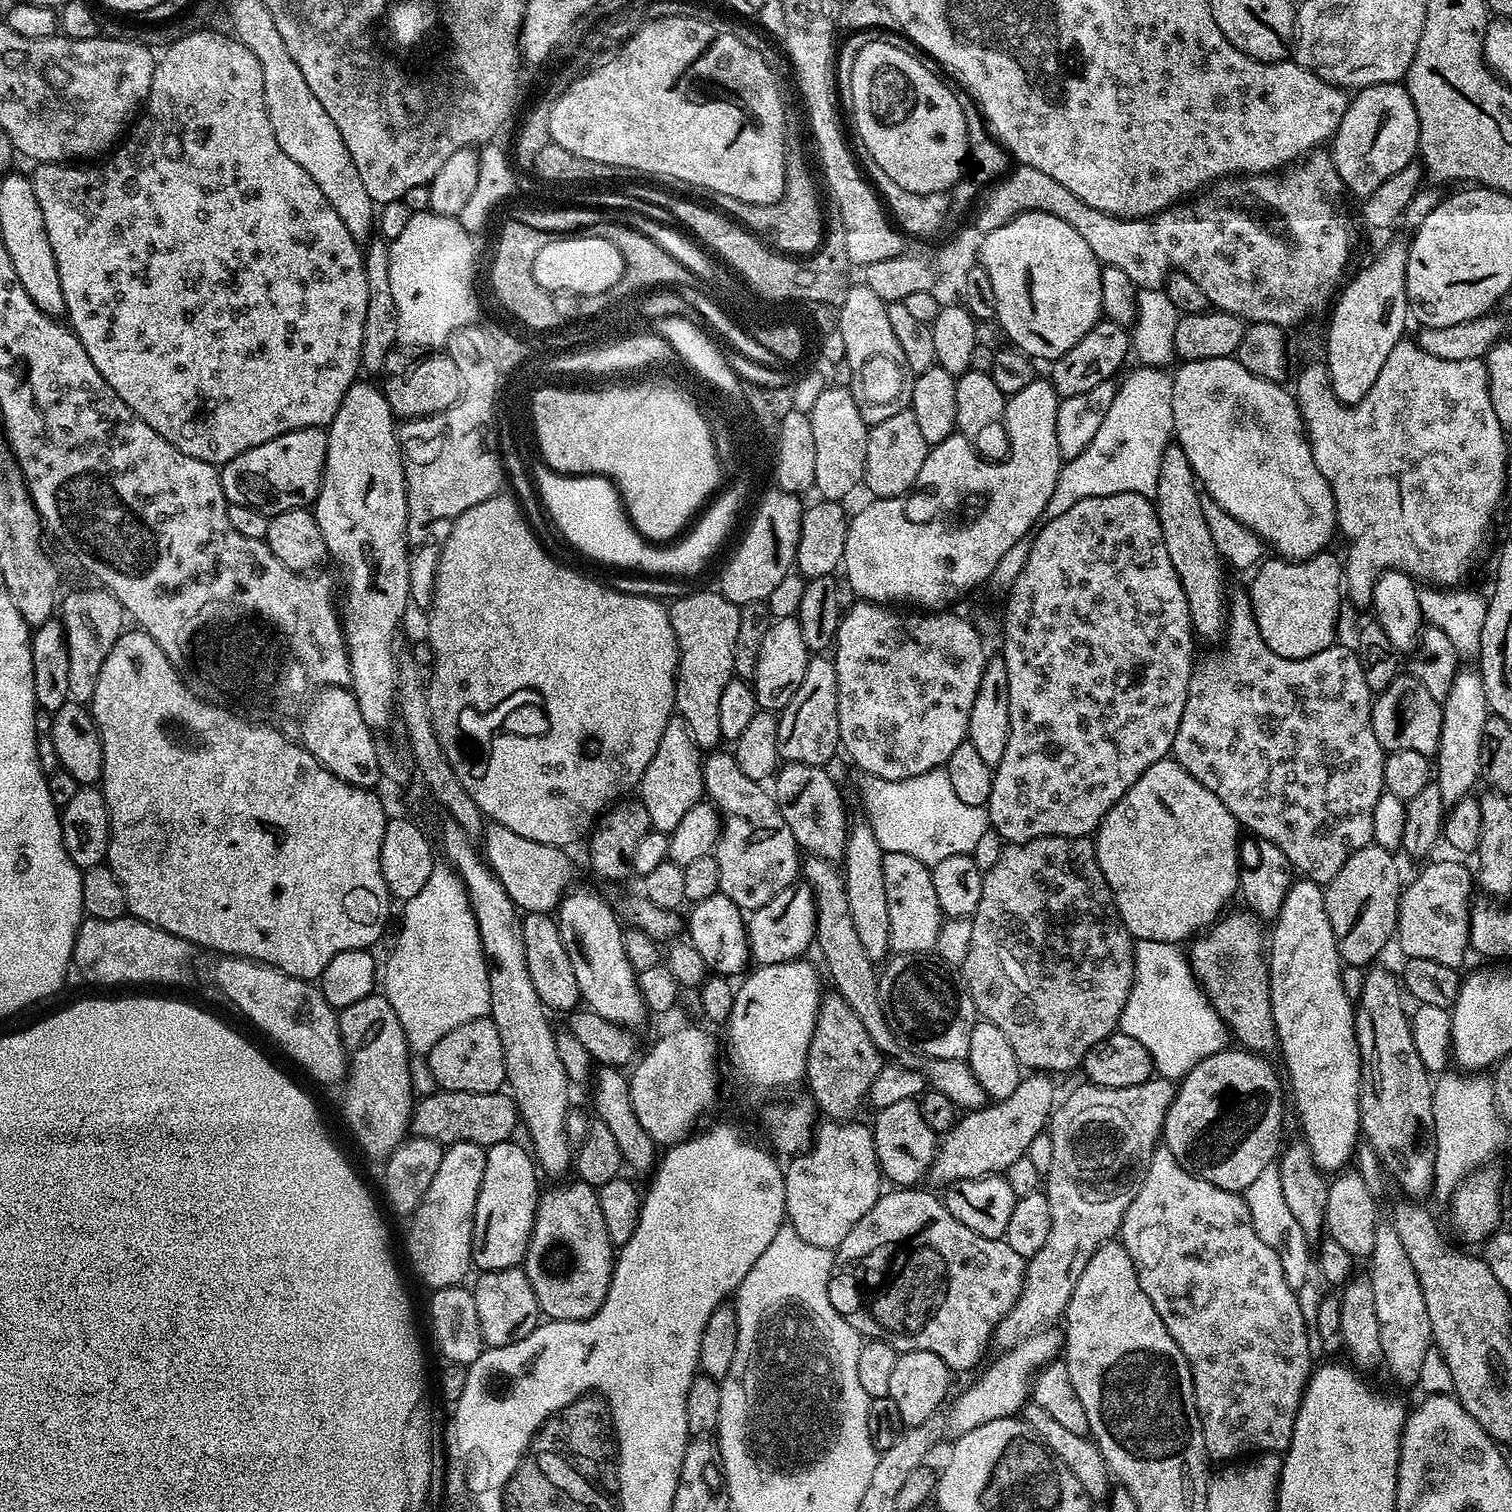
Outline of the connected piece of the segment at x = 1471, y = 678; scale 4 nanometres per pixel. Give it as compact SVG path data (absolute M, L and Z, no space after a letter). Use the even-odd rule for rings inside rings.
M1461 670L1450 686L1450 694L1442 701L1442 734L1434 757L1434 782L1442 794L1445 809L1453 808L1463 796L1473 791L1476 780L1481 779L1480 755L1482 754L1482 730L1490 715L1484 683L1479 671Z

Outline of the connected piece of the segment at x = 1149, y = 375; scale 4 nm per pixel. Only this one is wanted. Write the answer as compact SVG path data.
M1160 368L1134 369L1124 381L1119 381L1110 410L1094 440L1082 454L1061 467L1058 486L1054 486L1054 494L1050 494L1044 516L1058 516L1084 498L1102 498L1108 494L1127 492L1155 497L1162 454L1173 436L1172 376Z

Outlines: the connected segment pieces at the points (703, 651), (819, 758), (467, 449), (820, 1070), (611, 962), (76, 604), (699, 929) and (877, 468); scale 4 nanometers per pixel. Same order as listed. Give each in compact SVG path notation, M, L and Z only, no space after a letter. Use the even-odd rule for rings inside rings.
M719 591L692 592L667 605L670 626L676 635L675 711L686 722L694 742L701 750L716 750L722 744L718 709L726 682L734 678L734 642L738 642L740 608Z
M816 654L806 666L806 678L798 686L798 694L790 698L778 716L778 750L781 761L806 766L828 766L841 751L838 730L838 678L835 659Z
M469 326L459 328L448 340L446 351L450 358L458 362L458 374L462 374L464 385L460 391L460 401L445 412L433 416L423 416L420 420L406 420L399 425L398 435L404 457L404 477L408 487L408 538L410 551L410 588L411 603L423 610L431 609L434 582L440 555L446 538L452 529L452 521L458 519L466 510L486 502L501 491L500 483L506 480L506 471L502 463L500 442L497 431L497 406L492 403L494 370L488 353L488 343L482 335L484 328Z
M825 995L820 1002L818 1010L818 1018L814 1026L814 1034L810 1038L810 1050L808 1051L808 1061L806 1062L807 1091L810 1093L811 1099L815 1100L816 1107L821 1113L824 1112L829 1121L832 1122L848 1122L853 1119L852 1116L860 1107L865 1107L868 1099L868 1091L874 1082L874 1078L879 1074L882 1067L882 1057L878 1049L874 1046L874 1042L870 1042L870 1034L866 1034L866 1030L862 1026L862 1022L858 1022L858 1014L854 1014L854 1010L850 1010L850 1006L846 1006L846 1002L840 995Z
M580 888L577 892L575 890L569 891L560 901L558 919L562 943L566 945L566 954L570 954L574 974L578 977L581 1001L591 1011L602 1014L602 1018L606 1018L615 1024L623 1024L625 1028L635 1029L636 1024L642 1023L644 1016L649 1015L649 1011L648 1007L644 1005L642 994L638 990L638 982L636 981L638 974L630 966L630 958L626 958L626 949L622 946L625 929L620 928L619 922L616 921L615 910L598 893L591 892L588 888Z
M92 586L89 592L72 592L65 600L63 597L58 616L64 621L66 646L70 654L68 699L73 704L91 705L94 686L98 686L98 670L102 670L106 654L114 650L114 642L118 642L121 632L125 631L126 613L122 605L112 597L111 592Z
M720 891L715 892L710 898L695 901L691 908L692 913L686 916L687 943L692 944L694 950L698 950L702 962L713 973L729 978L739 977L750 964L745 913Z
M911 410L894 414L885 421L871 425L866 438L863 487L869 488L871 495L876 498L902 496L911 492L922 471L922 462L926 462L928 457L929 447L926 438L922 438L918 418L914 418Z

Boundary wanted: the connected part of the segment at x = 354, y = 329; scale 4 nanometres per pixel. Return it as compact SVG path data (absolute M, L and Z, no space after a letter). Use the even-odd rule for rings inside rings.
M201 30L186 34L186 38L178 38L178 42L169 44L159 53L154 78L150 82L148 98L142 108L142 115L135 121L134 127L131 129L131 132L133 131L132 137L130 137L130 132L127 139L107 157L109 160L101 168L84 168L88 166L73 166L68 162L40 162L33 167L36 169L30 172L30 179L32 193L34 198L38 200L38 210L42 212L42 222L46 226L46 238L50 238L50 250L54 250L54 262L58 262L58 279L62 281L62 298L64 299L67 323L82 342L82 350L86 350L86 354L90 354L90 362L94 362L98 374L102 374L102 378L106 378L106 386L110 386L110 390L114 390L114 394L118 394L118 398L122 398L122 402L126 402L126 406L130 406L130 410L134 410L134 414L138 414L142 418L142 422L146 422L146 426L150 426L158 434L162 434L162 438L166 438L166 442L170 442L178 450L182 450L182 454L186 454L190 458L198 458L207 464L222 466L226 462L238 458L238 454L242 454L254 446L262 446L262 442L270 442L287 432L293 432L299 428L324 428L332 423L334 414L338 414L338 406L342 406L342 398L346 398L346 390L350 390L350 386L356 383L358 373L362 368L360 362L362 326L366 322L368 293L362 290L361 245L350 234L350 230L346 230L342 218L338 218L338 214L334 214L334 210L326 202L322 190L318 190L318 186L314 186L314 178L310 178L310 174L306 174L306 170L302 170L302 166L298 166L298 162L294 162L294 158L289 158L283 152L282 146L278 146L278 138L274 138L274 130L270 126L270 118L264 101L262 66L258 66L258 58L254 58L254 54L250 54L248 47L231 35L228 37L223 36L220 32L208 31Z

